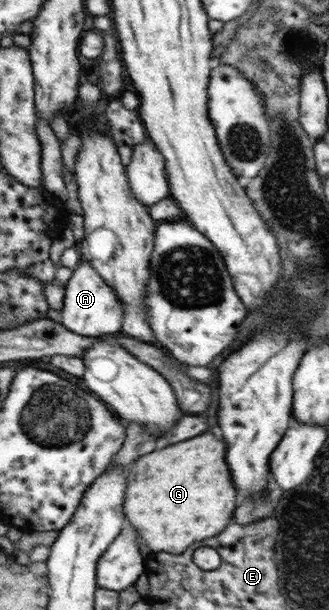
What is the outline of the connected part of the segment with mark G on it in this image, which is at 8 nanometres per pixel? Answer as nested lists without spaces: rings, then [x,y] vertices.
[[[202,433],[194,439],[170,445],[162,451],[152,451],[140,457],[128,473],[128,519],[138,529],[144,543],[152,552],[180,554],[194,541],[216,537],[230,521],[236,509],[236,487],[226,465],[226,443],[212,433]]]

